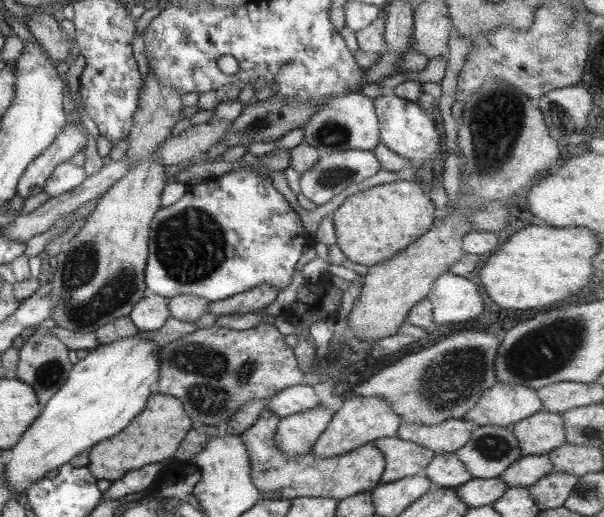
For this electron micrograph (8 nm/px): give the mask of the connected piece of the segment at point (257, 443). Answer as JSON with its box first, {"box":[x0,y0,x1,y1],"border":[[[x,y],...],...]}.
{"box":[240,408,384,501],"border":[[[264,408],[254,425],[240,434],[246,458],[250,461],[250,481],[259,493],[274,492],[280,499],[322,497],[339,501],[356,493],[368,493],[380,483],[384,459],[372,441],[330,458],[314,457],[310,452],[288,458],[282,455],[273,441],[279,420]]]}

